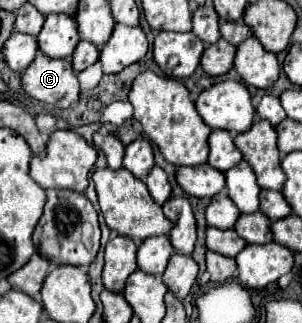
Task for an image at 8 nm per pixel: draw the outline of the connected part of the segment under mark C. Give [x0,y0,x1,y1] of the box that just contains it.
[23,54,79,108]

